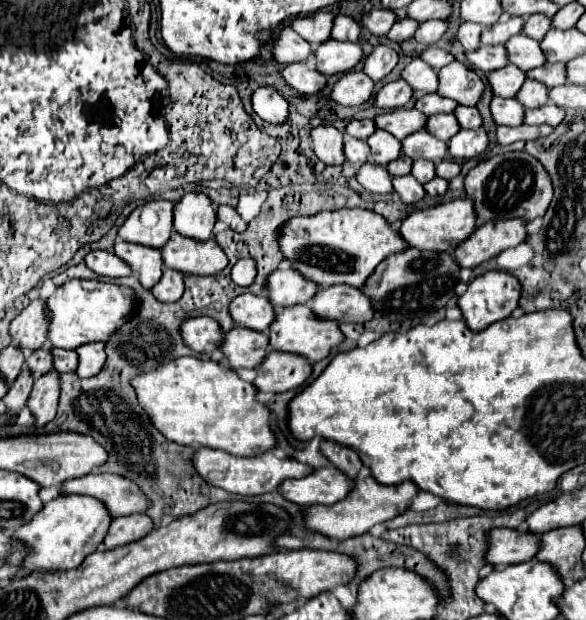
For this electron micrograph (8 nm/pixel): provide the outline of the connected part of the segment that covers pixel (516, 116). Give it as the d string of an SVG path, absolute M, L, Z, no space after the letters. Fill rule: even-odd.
M493 98L491 100L491 114L495 124L505 124L505 126L519 126L523 124L525 118L525 108L517 98Z

